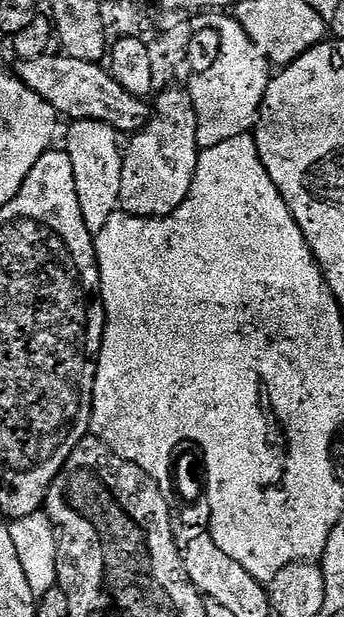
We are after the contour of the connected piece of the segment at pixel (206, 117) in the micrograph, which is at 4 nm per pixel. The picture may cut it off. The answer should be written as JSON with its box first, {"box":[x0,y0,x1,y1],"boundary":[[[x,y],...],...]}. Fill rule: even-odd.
{"box":[190,16,270,150],"boundary":[[[234,16],[220,18],[214,22],[214,28],[220,33],[222,48],[218,60],[211,68],[201,74],[192,74],[190,93],[194,112],[198,116],[198,144],[201,150],[214,148],[222,140],[249,133],[260,117],[260,105],[268,91],[270,81],[270,63],[240,27],[240,21]]]}

